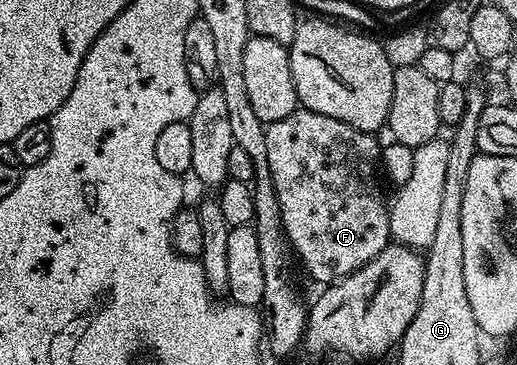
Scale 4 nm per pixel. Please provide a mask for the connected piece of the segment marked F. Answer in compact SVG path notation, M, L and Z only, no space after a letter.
M303 109L290 113L290 117L282 117L282 121L267 124L264 128L264 136L266 137L266 161L270 165L270 177L274 181L274 189L278 193L278 205L282 209L284 232L288 234L288 242L298 258L299 264L301 261L308 269L309 275L317 279L320 285L327 285L335 283L338 279L346 278L350 273L362 269L362 265L374 261L374 257L378 257L378 253L382 253L382 249L388 246L393 238L390 229L390 217L388 216L389 204L386 199L384 203L384 195L380 192L380 183L376 180L376 171L378 175L378 168L382 163L381 140L376 140L377 136L373 132L359 131L334 117L326 117L322 113L314 113Z

